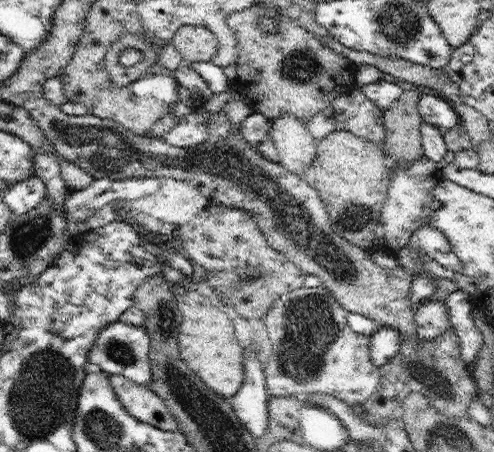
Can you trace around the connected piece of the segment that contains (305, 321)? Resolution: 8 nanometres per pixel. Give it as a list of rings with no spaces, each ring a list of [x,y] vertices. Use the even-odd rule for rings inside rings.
[[[324,286],[300,287],[276,300],[274,307],[263,317],[272,347],[272,356],[264,365],[267,396],[332,395],[350,406],[366,401],[381,386],[380,367],[370,360],[370,335],[358,335],[346,322],[347,312]]]

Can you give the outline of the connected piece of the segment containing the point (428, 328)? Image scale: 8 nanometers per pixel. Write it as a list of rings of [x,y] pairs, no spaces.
[[[444,301],[427,302],[415,310],[416,333],[420,341],[433,341],[450,326]]]

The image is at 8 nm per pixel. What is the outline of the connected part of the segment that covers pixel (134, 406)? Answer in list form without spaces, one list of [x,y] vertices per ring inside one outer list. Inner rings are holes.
[[[110,375],[109,381],[128,414],[162,431],[179,430],[164,400],[148,385],[136,384],[122,375]]]

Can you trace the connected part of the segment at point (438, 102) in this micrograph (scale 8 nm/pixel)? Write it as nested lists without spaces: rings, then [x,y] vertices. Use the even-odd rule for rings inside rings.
[[[439,93],[423,94],[417,105],[423,125],[431,124],[442,131],[447,131],[460,122],[459,115],[452,104],[445,101]]]

